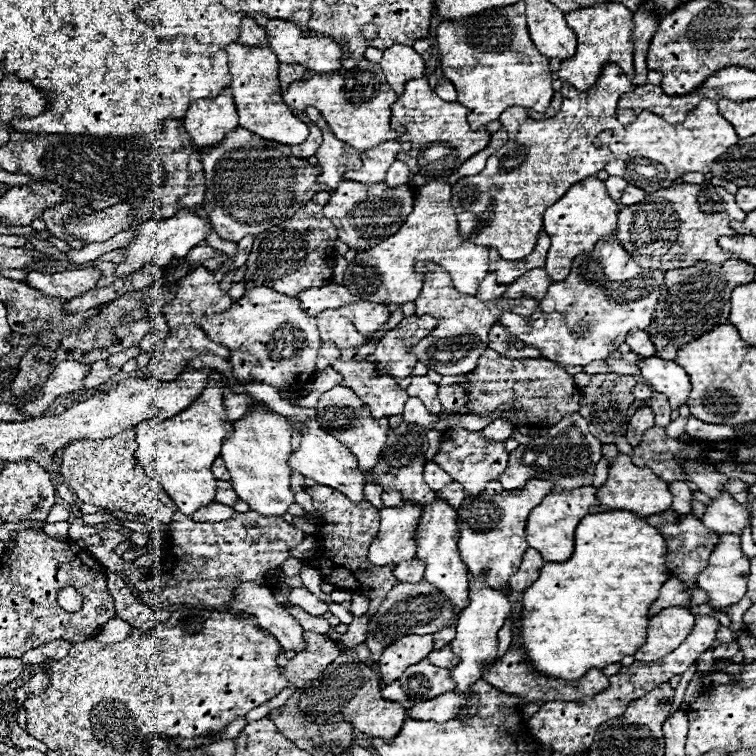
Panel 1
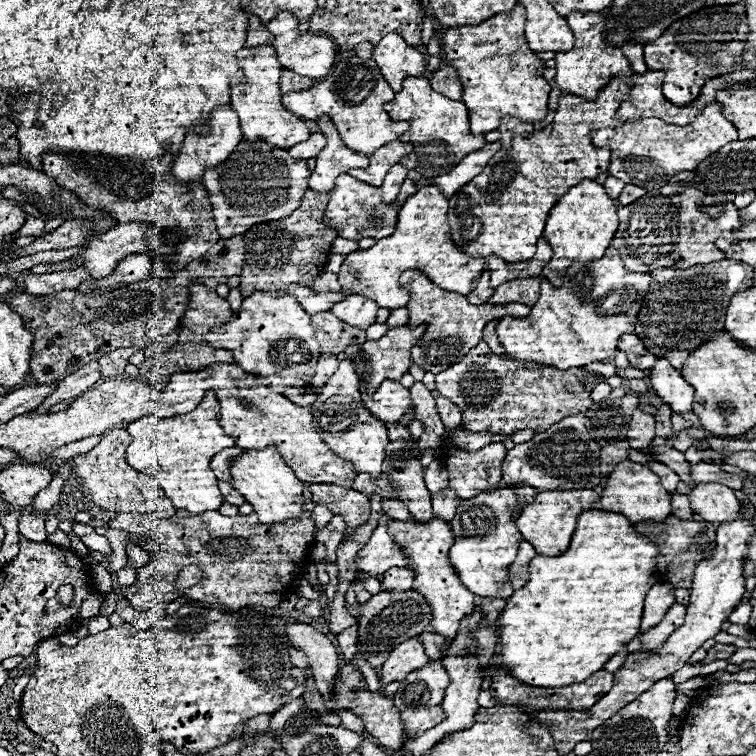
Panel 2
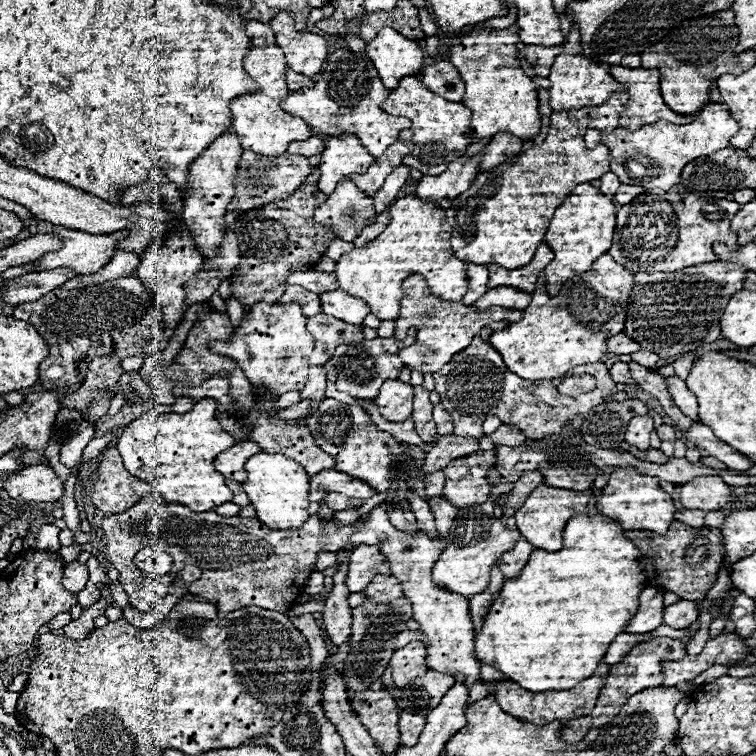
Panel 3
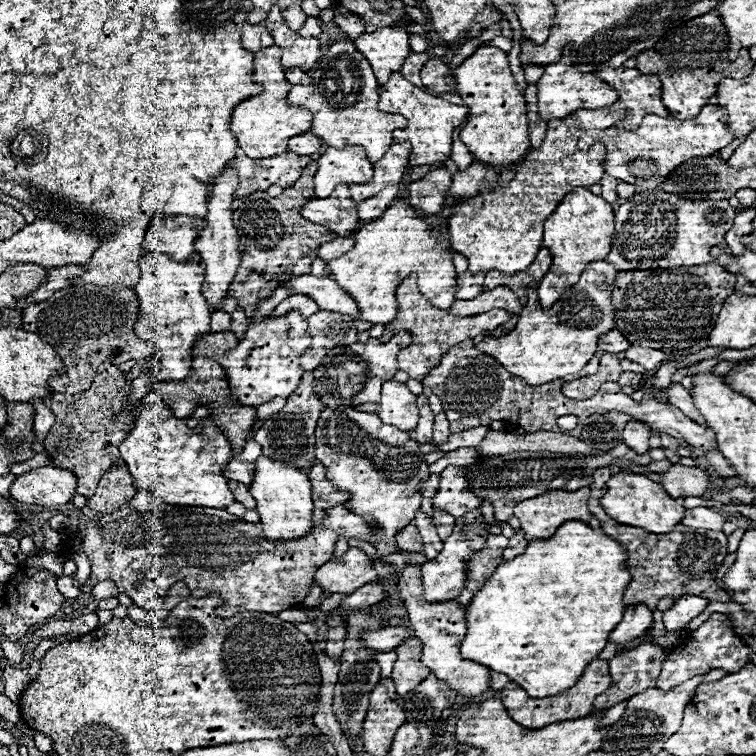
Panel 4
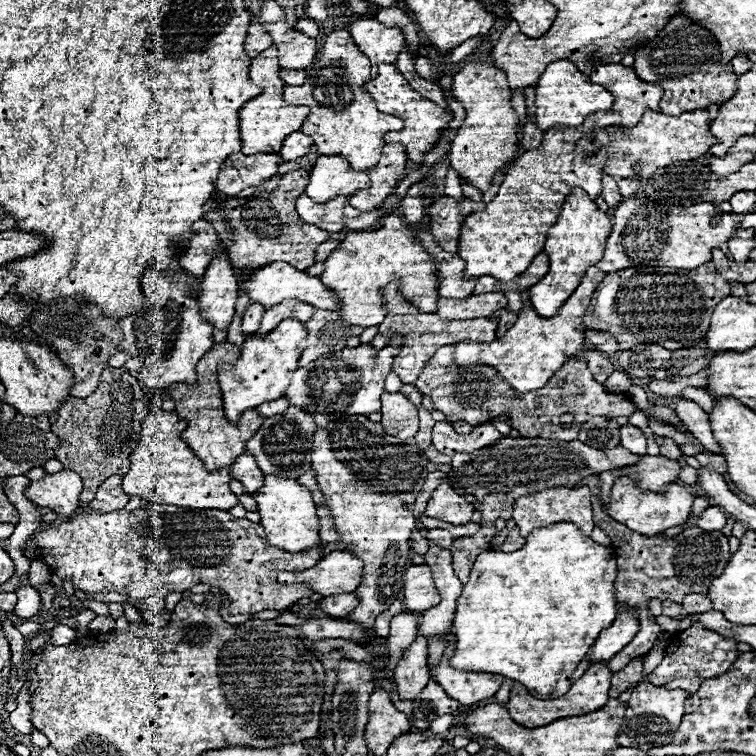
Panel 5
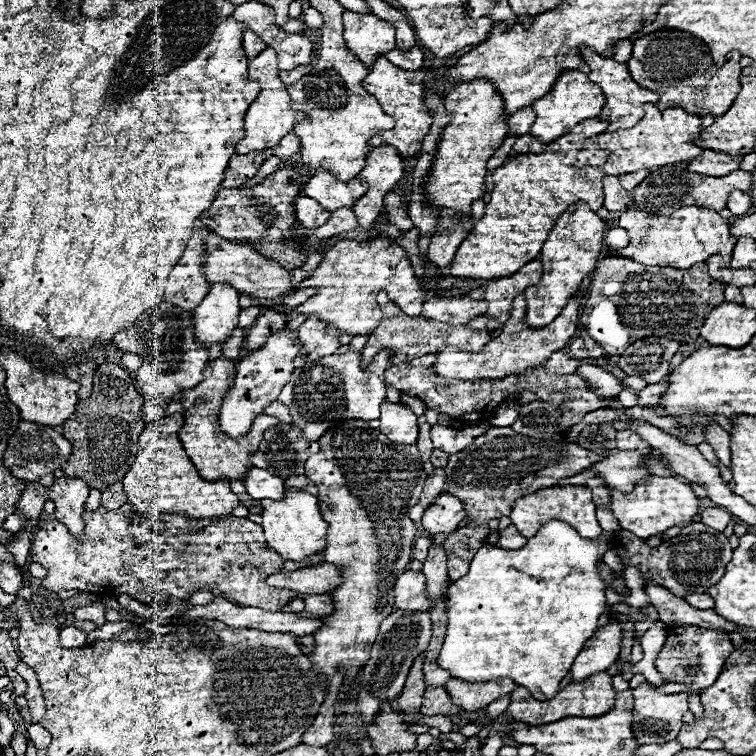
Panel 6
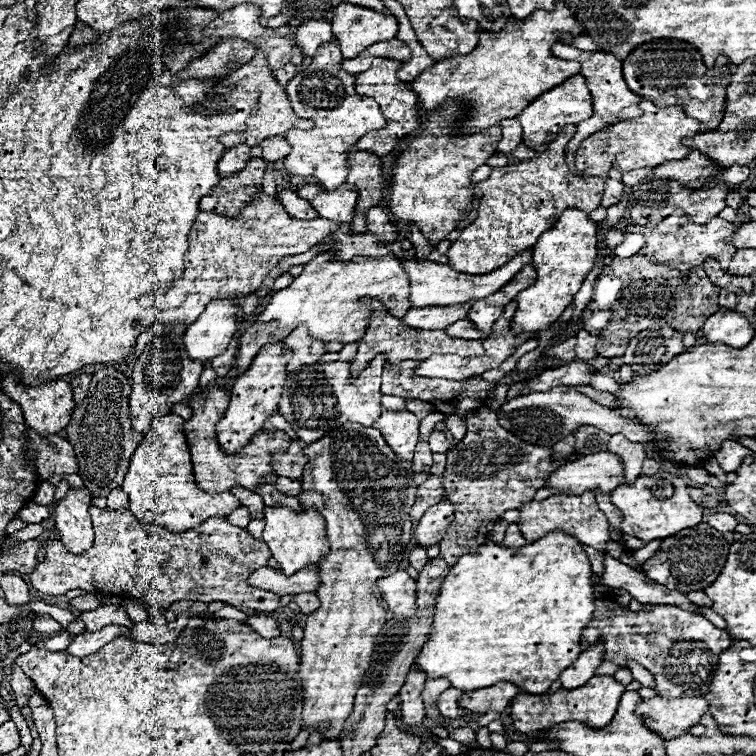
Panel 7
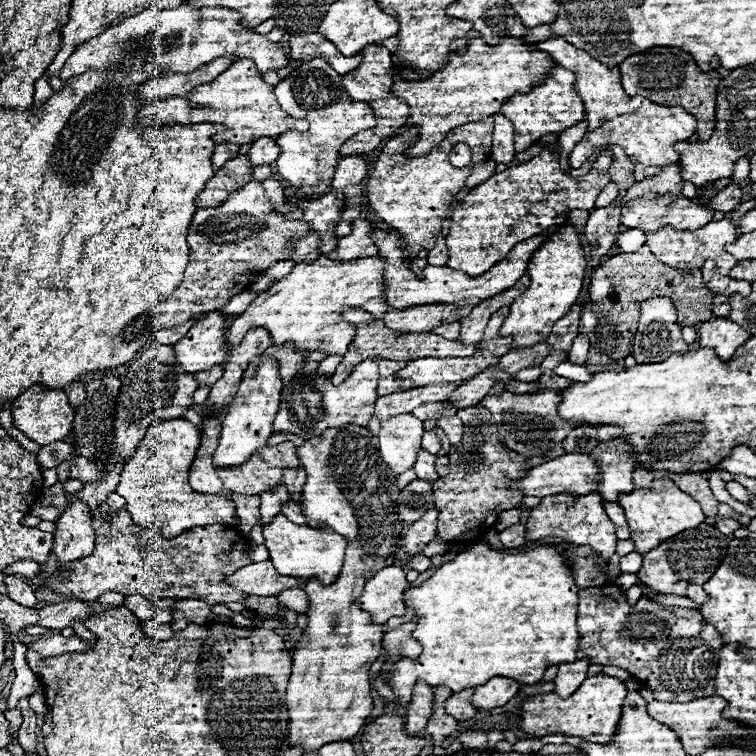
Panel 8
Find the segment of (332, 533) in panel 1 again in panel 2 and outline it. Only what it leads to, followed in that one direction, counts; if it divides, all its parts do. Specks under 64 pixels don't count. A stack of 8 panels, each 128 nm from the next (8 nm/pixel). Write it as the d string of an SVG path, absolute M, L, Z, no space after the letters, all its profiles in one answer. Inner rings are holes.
M322 484L322 486L310 486L310 492L314 504L324 504L332 510L334 516L344 518L346 522L344 536L352 536L358 526L370 520L370 498L356 490Z

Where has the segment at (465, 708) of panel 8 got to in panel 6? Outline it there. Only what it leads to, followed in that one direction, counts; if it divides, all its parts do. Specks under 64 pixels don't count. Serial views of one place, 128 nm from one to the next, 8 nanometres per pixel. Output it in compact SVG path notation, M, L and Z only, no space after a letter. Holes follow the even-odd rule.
M430 686L426 688L426 694L424 694L424 702L420 706L420 712L424 716L436 716L436 714L460 714L460 706L452 704L446 688L440 688L440 686Z

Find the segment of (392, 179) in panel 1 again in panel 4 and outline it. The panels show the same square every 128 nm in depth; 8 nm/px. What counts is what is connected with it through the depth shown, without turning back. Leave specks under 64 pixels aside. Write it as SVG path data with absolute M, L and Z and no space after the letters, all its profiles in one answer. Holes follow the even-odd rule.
M388 186L380 194L376 194L374 198L368 198L368 200L360 202L360 206L358 206L360 220L380 218L384 214L384 210L396 200L396 196L398 196L398 186Z

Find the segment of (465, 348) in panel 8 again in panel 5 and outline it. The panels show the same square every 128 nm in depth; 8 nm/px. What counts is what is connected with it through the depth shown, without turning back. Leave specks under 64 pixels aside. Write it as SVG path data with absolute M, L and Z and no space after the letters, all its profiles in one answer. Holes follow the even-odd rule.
M392 282L384 290L384 304L388 306L388 316L386 320L378 326L378 334L390 338L392 334L402 334L404 336L404 346L400 356L394 358L394 372L402 378L402 382L414 384L416 378L420 376L420 370L424 368L424 362L432 358L432 354L446 344L458 344L466 340L478 340L478 342L492 342L496 338L496 326L500 322L498 316L486 316L486 318L474 318L472 322L464 320L446 320L440 318L438 314L426 314L420 312L416 306L412 306L400 292L400 282Z

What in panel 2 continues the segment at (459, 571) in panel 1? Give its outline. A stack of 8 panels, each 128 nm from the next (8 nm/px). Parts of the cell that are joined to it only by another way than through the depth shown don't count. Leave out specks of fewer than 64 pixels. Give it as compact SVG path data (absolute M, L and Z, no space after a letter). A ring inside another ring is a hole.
M408 518L408 522L390 522L390 534L400 544L402 552L406 554L408 568L416 572L414 590L424 594L428 604L432 606L432 626L436 628L436 634L444 636L450 644L456 634L460 620L474 610L474 594L466 590L464 584L460 584L460 578L456 578L450 562L448 562L448 550L452 548L452 528L450 522L440 522L440 518L432 518L432 522L416 522L414 518Z

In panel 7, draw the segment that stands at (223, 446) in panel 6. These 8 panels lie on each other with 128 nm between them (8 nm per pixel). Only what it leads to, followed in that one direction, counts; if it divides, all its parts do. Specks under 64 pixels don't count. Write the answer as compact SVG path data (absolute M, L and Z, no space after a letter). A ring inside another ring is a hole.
M208 386L200 392L192 394L186 402L192 408L192 418L184 422L184 434L190 446L192 464L194 464L194 476L200 486L200 490L208 494L228 492L234 486L244 486L248 490L254 490L258 486L258 480L266 474L272 474L272 466L268 462L268 452L276 448L278 440L276 434L260 432L252 442L240 450L240 454L224 454L216 440L216 422L220 420L220 414L228 408L228 392L222 386Z

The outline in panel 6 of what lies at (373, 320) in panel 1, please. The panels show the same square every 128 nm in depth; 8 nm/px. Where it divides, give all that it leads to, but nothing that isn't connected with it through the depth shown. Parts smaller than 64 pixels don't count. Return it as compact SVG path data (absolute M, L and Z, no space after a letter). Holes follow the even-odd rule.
M208 234L204 248L206 248L206 256L204 256L202 270L204 270L204 276L208 278L208 282L228 282L242 296L254 298L264 308L280 312L280 306L284 306L284 308L300 306L300 302L306 302L308 298L312 298L312 294L316 294L316 290L312 290L312 288L298 290L298 284L292 284L292 274L286 268L282 268L274 260L268 260L268 258L256 254L250 246L234 244L224 238L218 238L216 234Z

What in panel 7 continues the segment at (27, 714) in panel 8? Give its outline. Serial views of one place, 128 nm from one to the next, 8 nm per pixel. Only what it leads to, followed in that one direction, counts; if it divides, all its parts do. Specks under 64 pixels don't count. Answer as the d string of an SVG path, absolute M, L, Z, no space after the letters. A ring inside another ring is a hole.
M18 666L12 668L12 680L10 680L10 684L12 684L14 700L20 702L20 706L26 706L28 704L28 698L32 694L36 694L36 688L34 688L32 680Z

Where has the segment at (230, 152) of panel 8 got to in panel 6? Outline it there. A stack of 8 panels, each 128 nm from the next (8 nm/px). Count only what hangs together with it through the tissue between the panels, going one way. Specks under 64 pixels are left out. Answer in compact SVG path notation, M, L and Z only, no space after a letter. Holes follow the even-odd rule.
M254 150L250 154L234 154L228 162L228 168L226 168L226 176L224 176L224 182L220 184L222 188L236 188L236 186L242 186L244 182L248 182L250 178L256 176L258 168L264 164L264 154Z

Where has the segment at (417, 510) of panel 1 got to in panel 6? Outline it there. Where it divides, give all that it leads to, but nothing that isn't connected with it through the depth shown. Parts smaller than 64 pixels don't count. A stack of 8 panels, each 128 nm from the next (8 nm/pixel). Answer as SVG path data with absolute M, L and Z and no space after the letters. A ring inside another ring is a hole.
M316 564L294 572L282 570L268 578L270 586L296 590L300 594L326 594L342 584L342 570L336 564Z

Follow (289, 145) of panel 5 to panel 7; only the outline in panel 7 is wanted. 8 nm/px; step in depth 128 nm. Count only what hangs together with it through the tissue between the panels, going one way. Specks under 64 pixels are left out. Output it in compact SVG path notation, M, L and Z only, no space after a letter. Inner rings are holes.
M276 136L276 138L266 138L262 144L262 150L264 150L264 160L266 162L276 162L276 160L282 160L290 154L292 146L288 146L288 140L284 136Z

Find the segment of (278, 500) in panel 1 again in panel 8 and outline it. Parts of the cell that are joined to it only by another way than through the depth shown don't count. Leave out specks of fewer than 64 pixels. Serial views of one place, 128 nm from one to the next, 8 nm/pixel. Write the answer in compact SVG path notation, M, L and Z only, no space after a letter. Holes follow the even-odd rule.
M284 514L272 518L270 524L264 524L266 548L270 552L270 560L278 574L294 576L294 578L320 578L322 584L332 584L344 564L346 556L346 540L332 532L330 528L312 528L306 524L294 524Z

